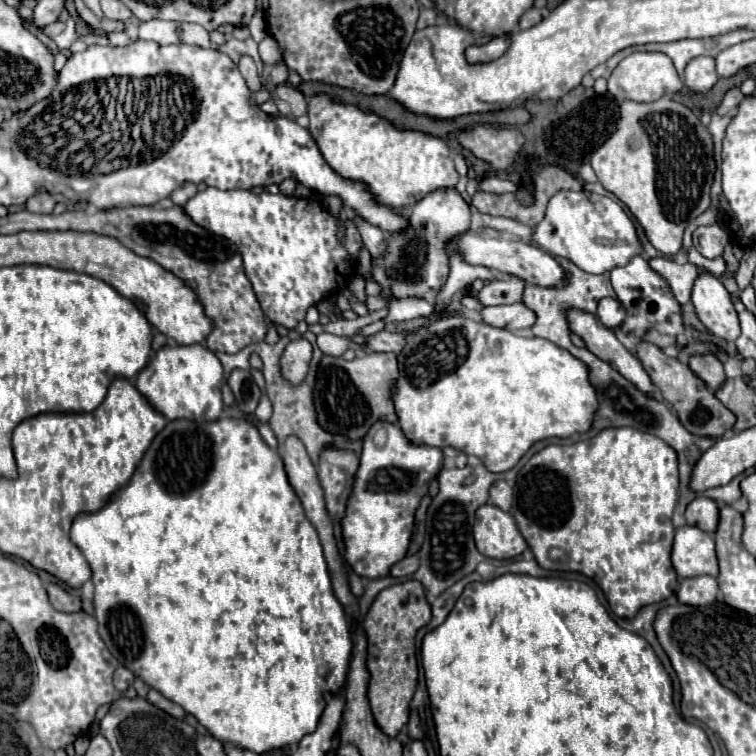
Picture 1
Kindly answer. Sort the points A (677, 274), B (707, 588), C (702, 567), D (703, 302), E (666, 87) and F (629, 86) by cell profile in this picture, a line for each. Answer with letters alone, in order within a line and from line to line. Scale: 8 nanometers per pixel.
A
B
C
D
E F

